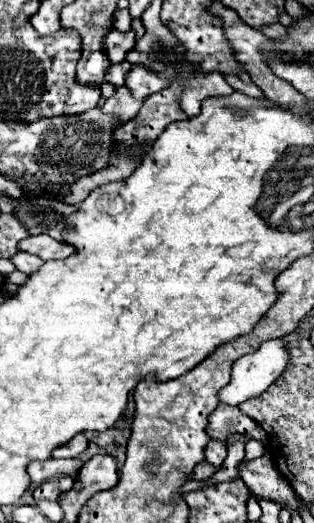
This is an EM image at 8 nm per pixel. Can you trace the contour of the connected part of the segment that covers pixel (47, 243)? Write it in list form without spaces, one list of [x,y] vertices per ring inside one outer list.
[[[39,234],[39,236],[23,238],[19,250],[35,254],[43,260],[65,260],[75,252],[75,246],[65,244],[63,240],[53,240],[49,234]]]

